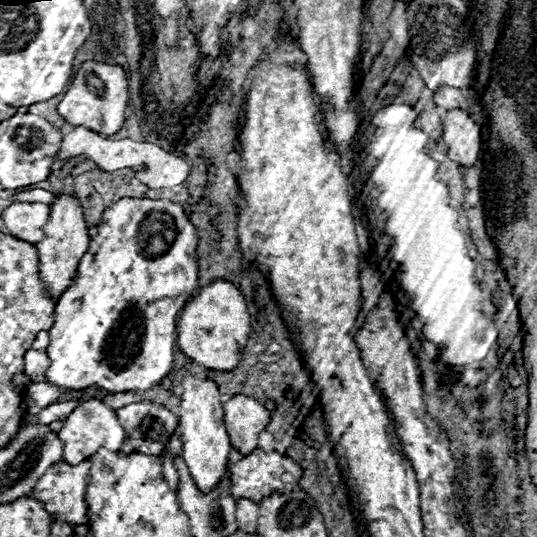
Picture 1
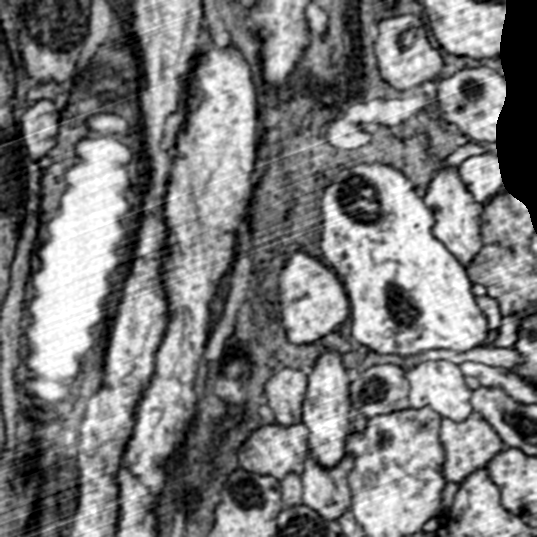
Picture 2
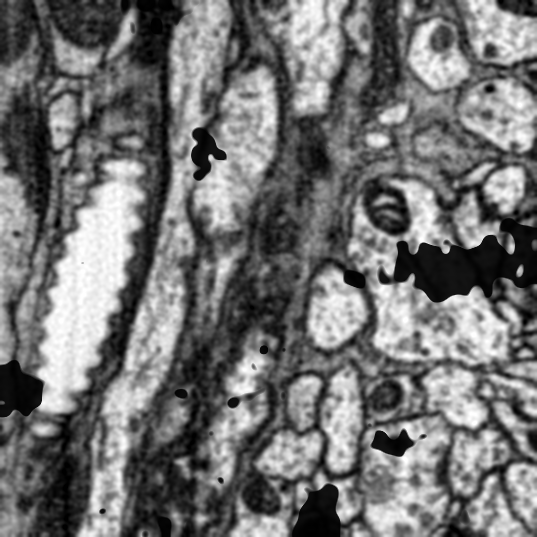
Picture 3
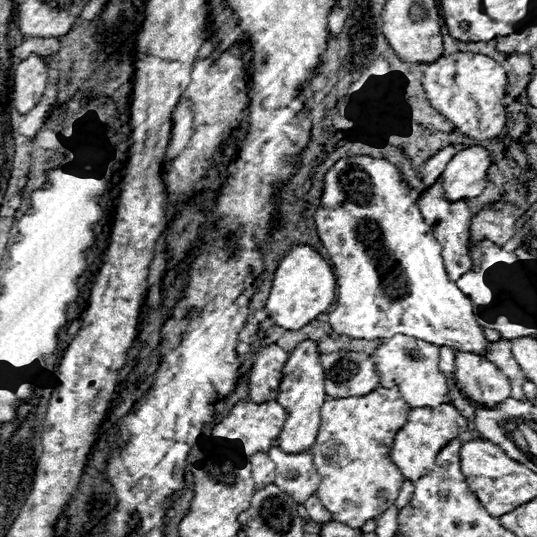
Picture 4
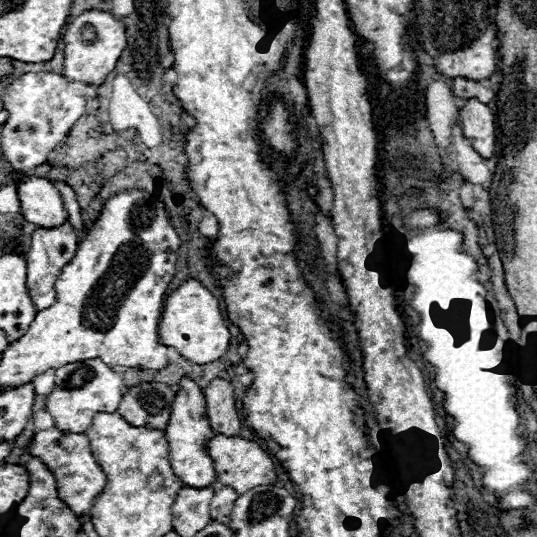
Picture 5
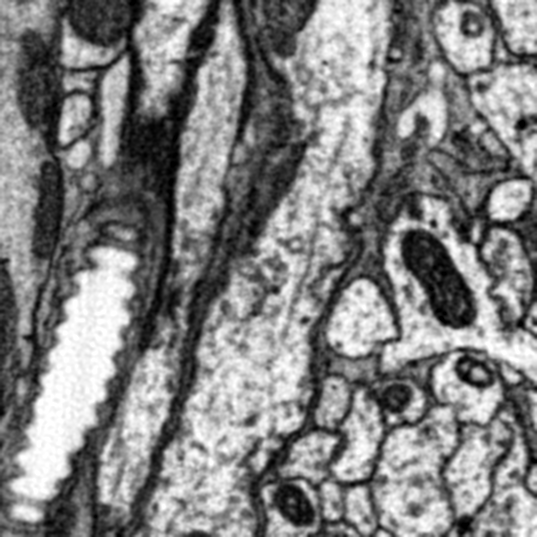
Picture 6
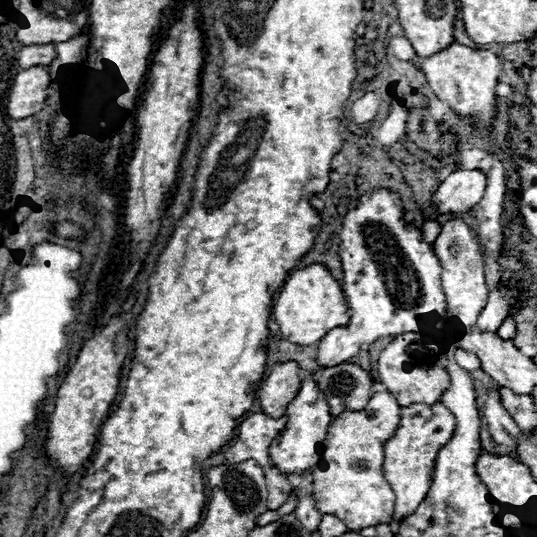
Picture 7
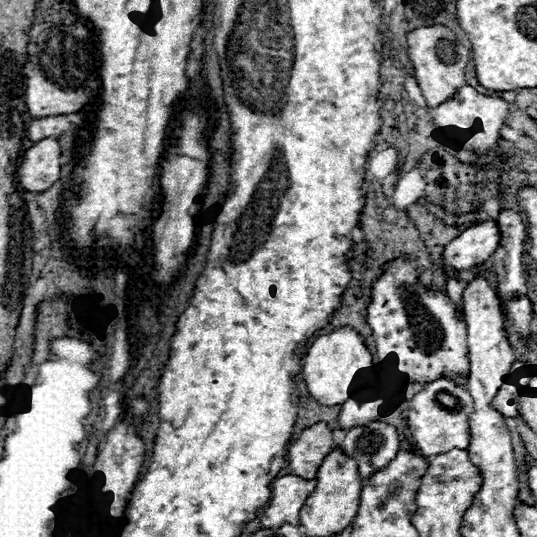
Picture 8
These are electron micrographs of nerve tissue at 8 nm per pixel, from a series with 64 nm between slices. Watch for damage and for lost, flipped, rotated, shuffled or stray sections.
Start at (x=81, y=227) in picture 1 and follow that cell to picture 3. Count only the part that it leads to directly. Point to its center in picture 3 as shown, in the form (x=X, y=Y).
(x=479, y=233)

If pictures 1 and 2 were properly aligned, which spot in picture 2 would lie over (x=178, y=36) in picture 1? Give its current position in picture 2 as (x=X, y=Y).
(x=317, y=1)

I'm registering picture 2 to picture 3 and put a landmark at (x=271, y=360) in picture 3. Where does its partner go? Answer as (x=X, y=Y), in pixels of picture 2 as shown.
(x=256, y=361)

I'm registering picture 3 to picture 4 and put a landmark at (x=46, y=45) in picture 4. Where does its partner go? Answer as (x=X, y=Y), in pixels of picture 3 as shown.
(x=75, y=85)

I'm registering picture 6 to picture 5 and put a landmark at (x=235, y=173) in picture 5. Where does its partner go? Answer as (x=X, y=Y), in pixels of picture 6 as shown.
(x=318, y=164)

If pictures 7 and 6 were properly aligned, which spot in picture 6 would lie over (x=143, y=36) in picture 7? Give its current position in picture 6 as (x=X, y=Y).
(x=184, y=61)

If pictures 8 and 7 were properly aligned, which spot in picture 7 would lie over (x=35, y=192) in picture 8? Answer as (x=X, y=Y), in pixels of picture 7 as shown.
(x=18, y=121)

